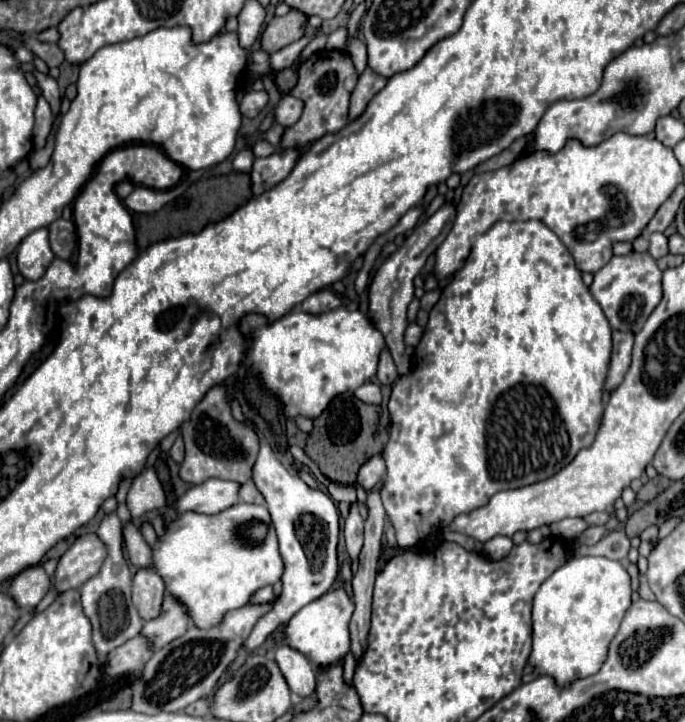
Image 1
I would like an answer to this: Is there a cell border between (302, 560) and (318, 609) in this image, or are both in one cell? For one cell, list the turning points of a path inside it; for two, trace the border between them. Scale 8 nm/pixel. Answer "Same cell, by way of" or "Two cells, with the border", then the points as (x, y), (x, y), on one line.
Two cells, with the border (283, 626), (303, 606), (313, 602), (313, 600), (317, 600), (317, 598), (326, 594), (336, 585)

